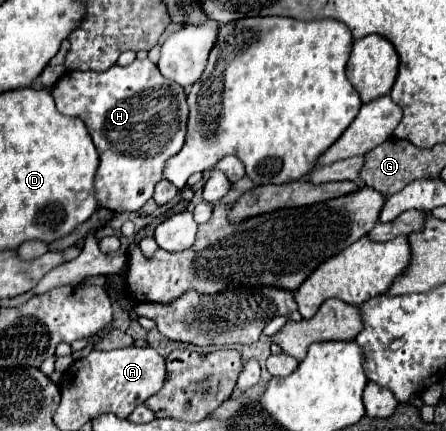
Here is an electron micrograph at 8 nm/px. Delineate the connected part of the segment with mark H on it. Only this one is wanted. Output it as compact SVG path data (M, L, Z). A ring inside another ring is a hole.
M134 61L128 67L112 65L108 71L70 71L66 73L52 89L52 97L62 115L80 117L88 127L92 141L100 155L100 167L96 171L96 197L102 207L112 209L114 213L122 211L138 211L144 203L154 195L154 185L162 179L166 161L174 157L182 145L186 135L188 121L188 105L186 93L174 81L160 77L158 67L150 61Z

